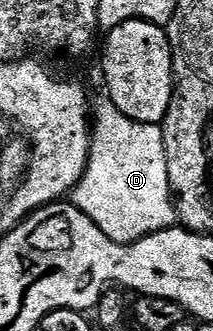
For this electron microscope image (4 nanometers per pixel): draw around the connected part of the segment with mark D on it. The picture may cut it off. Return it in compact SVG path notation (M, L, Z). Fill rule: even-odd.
M108 97L92 107L90 156L72 192L74 206L117 243L135 243L178 223L170 194L164 137L157 123L132 121Z

